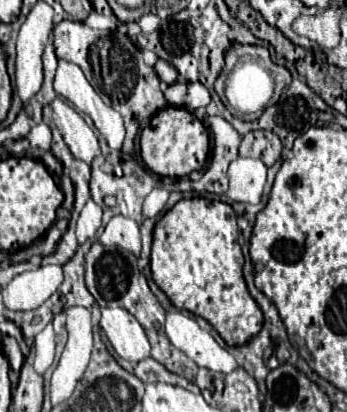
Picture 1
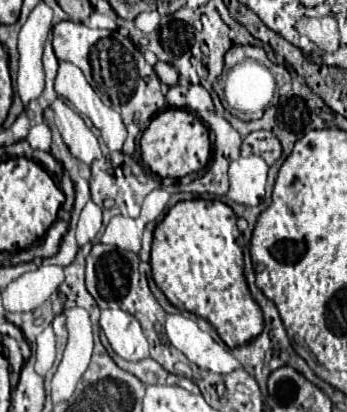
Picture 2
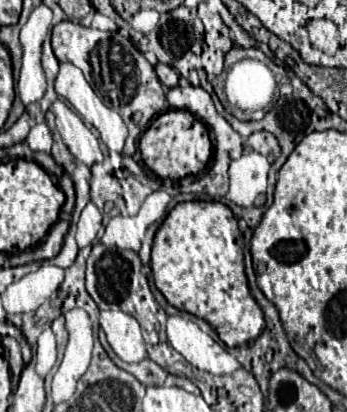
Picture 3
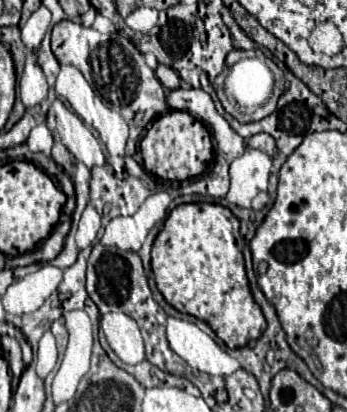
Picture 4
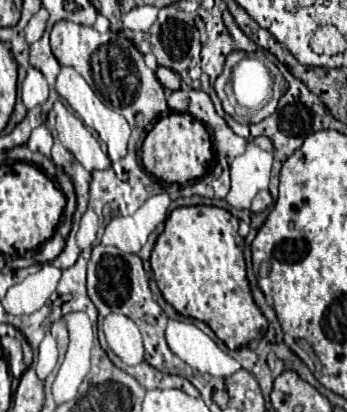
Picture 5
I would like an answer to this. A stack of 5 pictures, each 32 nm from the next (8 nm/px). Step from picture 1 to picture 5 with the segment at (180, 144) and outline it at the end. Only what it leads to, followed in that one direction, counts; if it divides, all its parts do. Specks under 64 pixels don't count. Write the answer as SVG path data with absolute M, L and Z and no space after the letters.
M172 112L166 118L160 118L142 142L142 164L146 172L164 184L184 184L196 178L202 178L212 160L212 140L202 122L190 114Z

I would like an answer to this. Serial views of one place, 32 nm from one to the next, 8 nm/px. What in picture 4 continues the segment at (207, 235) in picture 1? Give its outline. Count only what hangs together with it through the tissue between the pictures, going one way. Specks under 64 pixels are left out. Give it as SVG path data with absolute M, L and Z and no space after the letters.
M218 204L176 206L152 246L152 272L158 290L182 314L204 320L228 348L246 346L266 330L266 318L254 302L242 250L236 240L240 221Z

